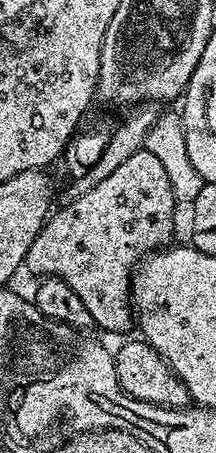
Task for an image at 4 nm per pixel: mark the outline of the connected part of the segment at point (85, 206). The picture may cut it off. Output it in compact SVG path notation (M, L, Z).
M146 148L139 149L134 155L130 155L130 159L126 159L126 163L122 163L115 168L109 176L96 187L91 187L80 198L74 198L67 202L65 209L57 208L55 212L48 217L41 227L40 234L33 240L28 254L25 256L23 264L26 269L32 273L40 273L44 277L60 277L70 287L74 287L74 295L78 295L78 299L82 299L82 303L86 303L86 311L90 311L92 316L92 324L98 330L105 329L108 333L124 333L128 328L133 328L134 313L130 308L130 282L132 274L137 265L144 260L145 257L173 244L172 232L176 229L176 209L178 210L178 202L174 191L170 187L170 178L166 175L166 170L162 168L162 163L156 156L150 155L150 151Z

